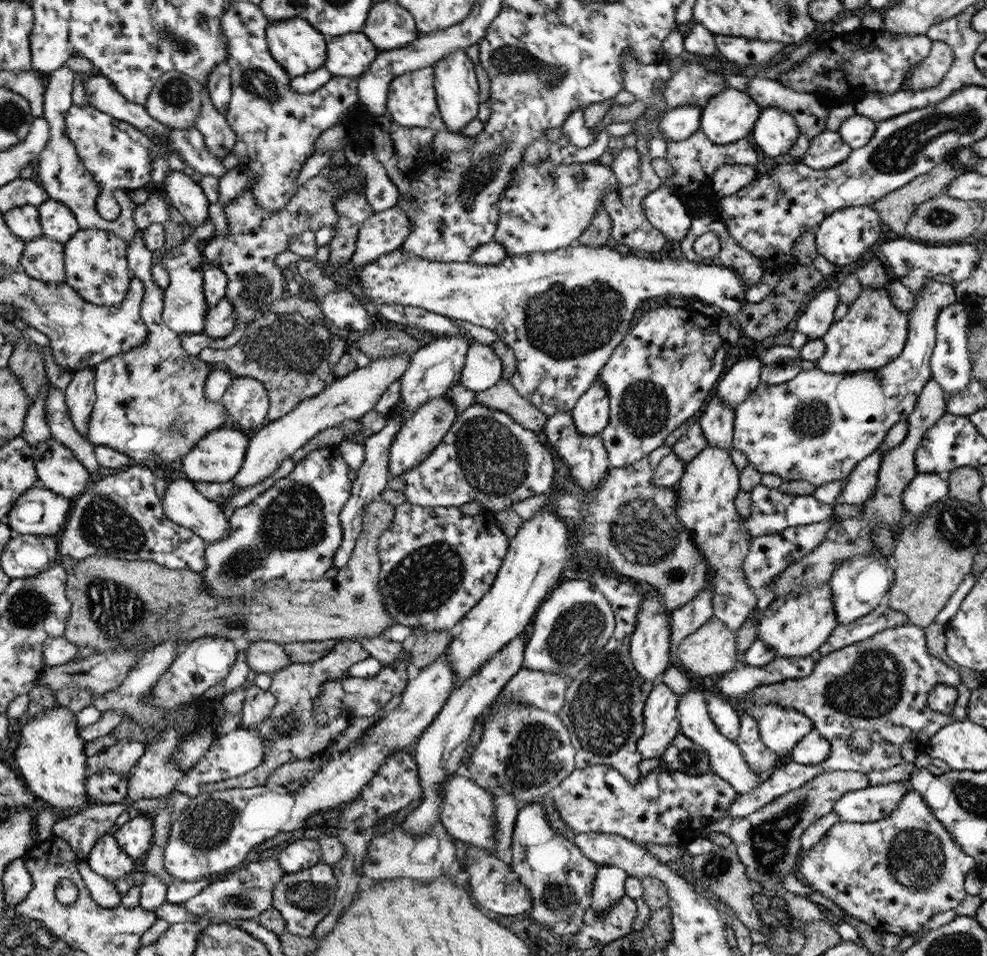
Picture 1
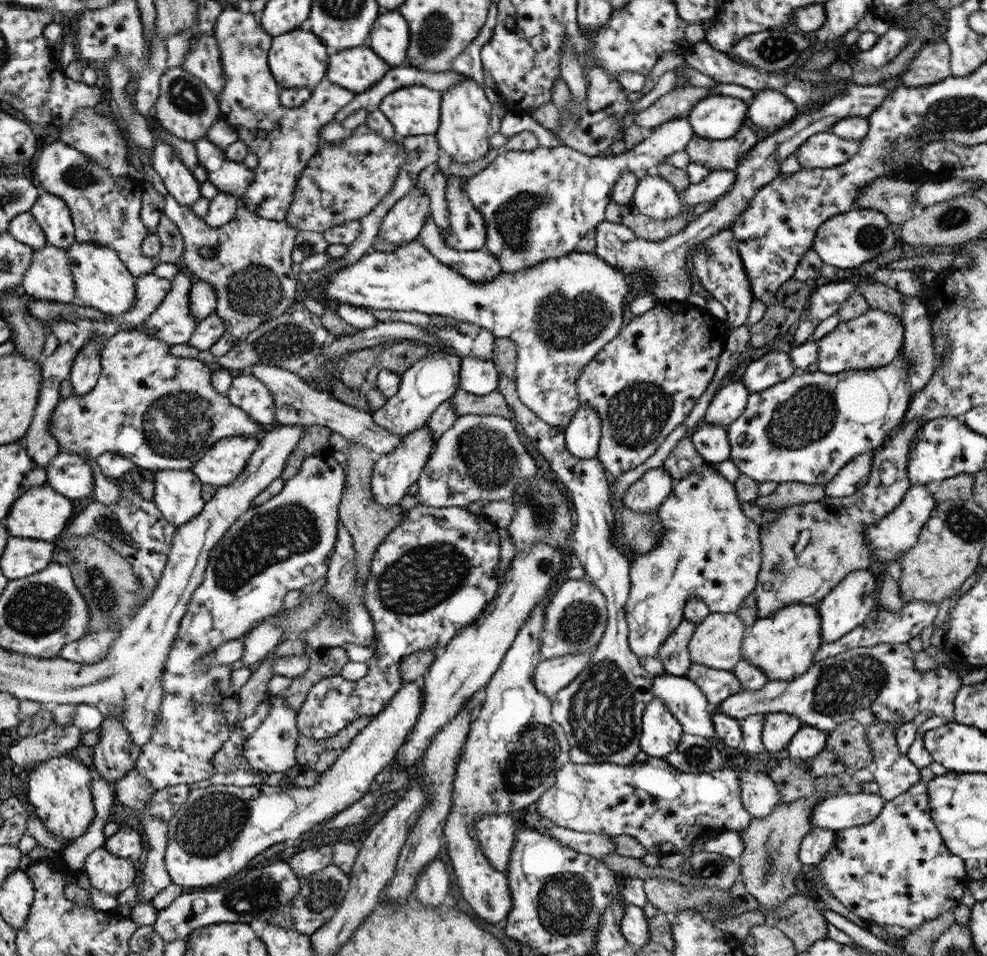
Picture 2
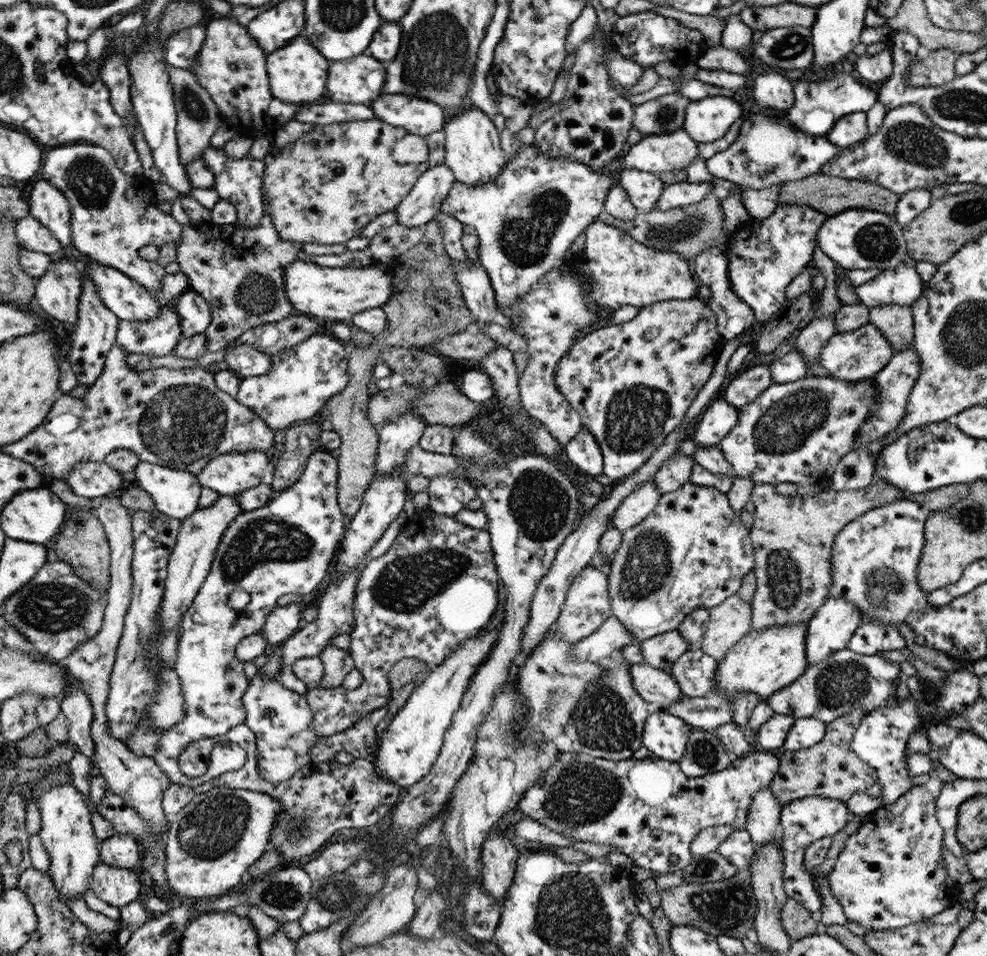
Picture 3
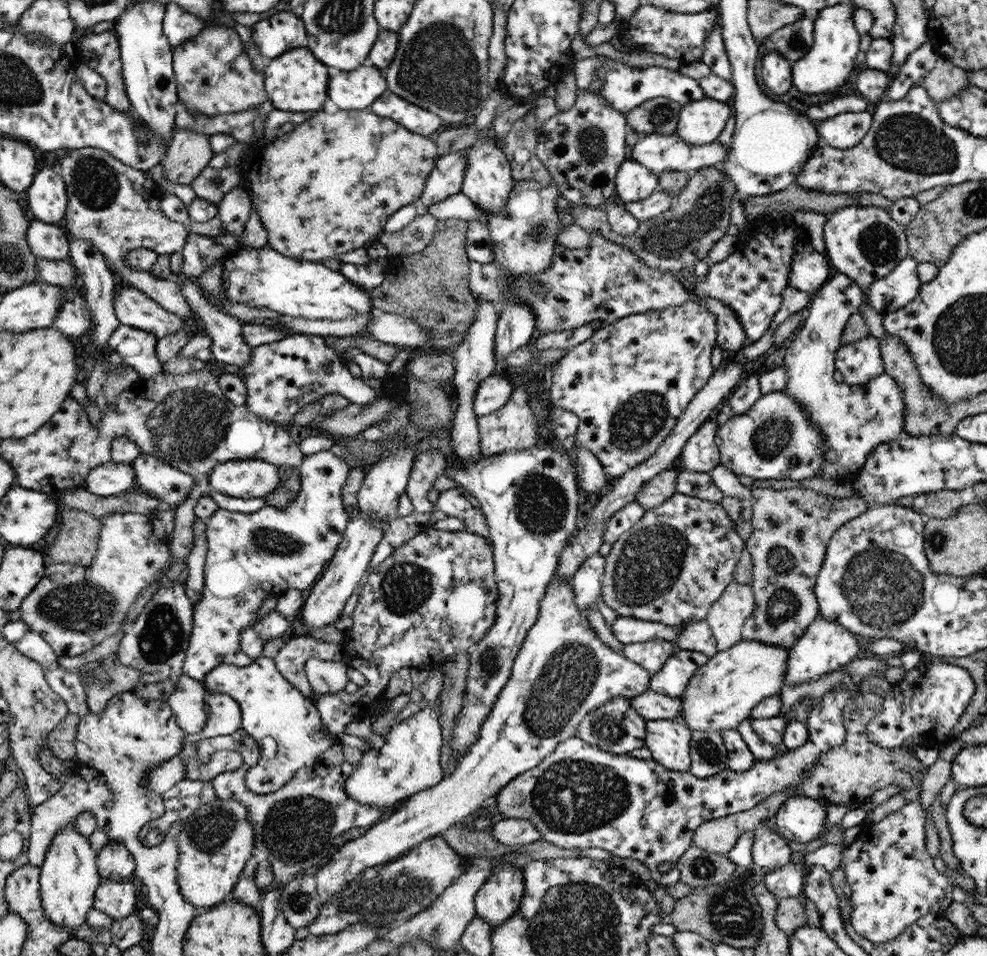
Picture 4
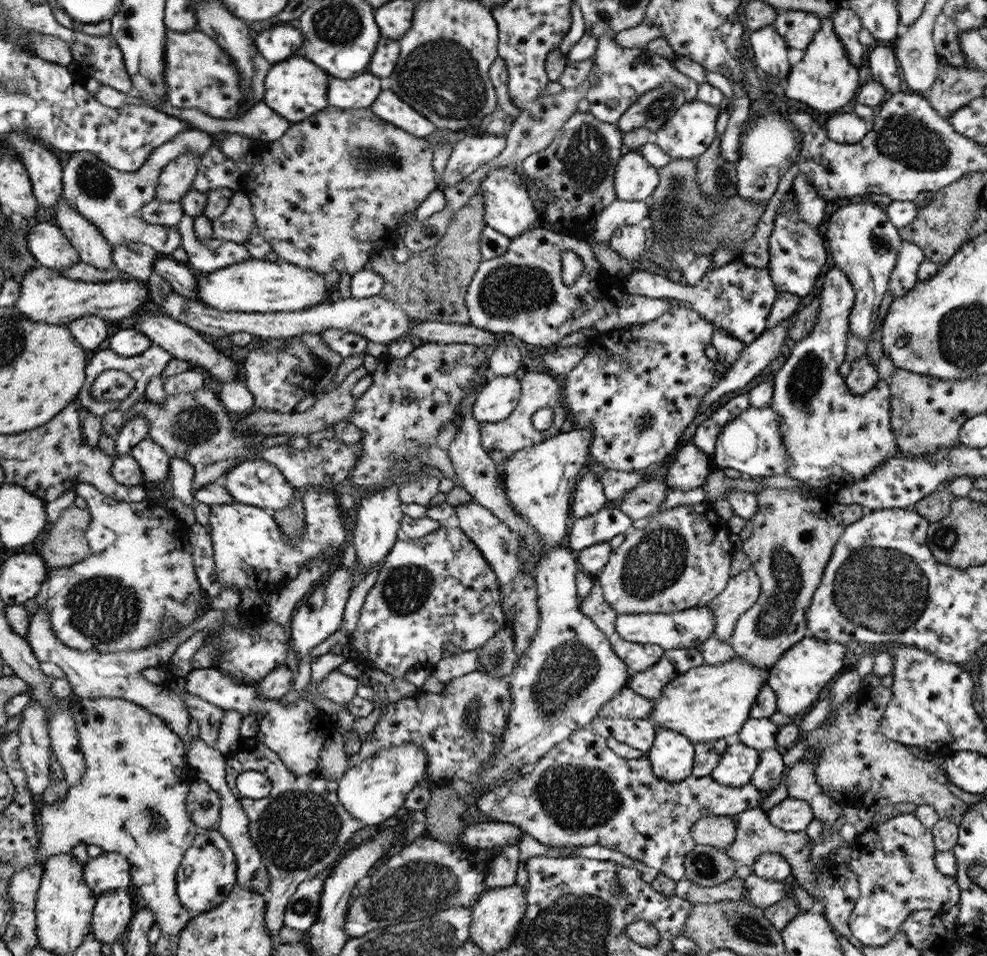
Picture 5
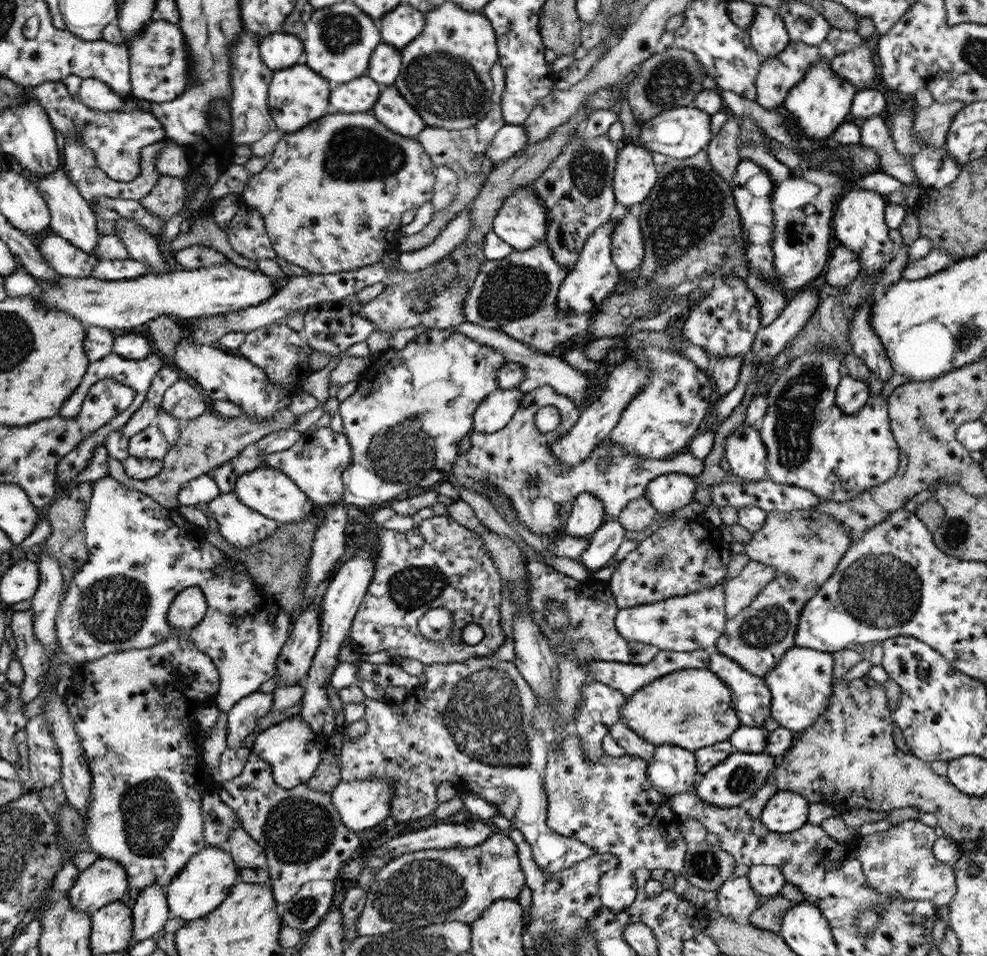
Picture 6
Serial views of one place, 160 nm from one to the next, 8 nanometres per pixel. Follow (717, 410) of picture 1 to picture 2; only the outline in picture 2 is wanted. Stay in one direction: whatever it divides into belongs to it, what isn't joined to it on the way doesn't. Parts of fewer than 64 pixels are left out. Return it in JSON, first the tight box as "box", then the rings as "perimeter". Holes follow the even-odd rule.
{"box":[691,423,731,464],"perimeter":[[[700,423],[691,431],[691,441],[705,462],[717,464],[731,457],[726,426]]]}

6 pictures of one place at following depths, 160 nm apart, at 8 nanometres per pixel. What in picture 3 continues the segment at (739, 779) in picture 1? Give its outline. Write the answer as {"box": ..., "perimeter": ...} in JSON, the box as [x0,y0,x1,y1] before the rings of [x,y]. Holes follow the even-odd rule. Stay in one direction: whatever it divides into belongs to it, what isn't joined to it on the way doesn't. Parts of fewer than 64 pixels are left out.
{"box":[630,664,781,849],"perimeter":[[[634,664],[630,667],[638,694],[649,702],[652,709],[661,709],[686,697],[673,674],[652,665]],[[768,787],[754,795],[745,829],[756,849],[761,848],[763,844],[777,842],[777,839],[780,841],[781,807]]]}

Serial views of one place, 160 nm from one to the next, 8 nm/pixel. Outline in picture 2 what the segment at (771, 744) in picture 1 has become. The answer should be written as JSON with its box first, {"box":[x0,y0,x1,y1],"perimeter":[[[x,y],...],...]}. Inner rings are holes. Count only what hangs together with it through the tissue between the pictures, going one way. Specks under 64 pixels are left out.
{"box":[761,713,803,752],"perimeter":[[[769,713],[764,716],[761,741],[765,750],[778,752],[787,748],[788,743],[803,723],[796,716],[785,713]]]}

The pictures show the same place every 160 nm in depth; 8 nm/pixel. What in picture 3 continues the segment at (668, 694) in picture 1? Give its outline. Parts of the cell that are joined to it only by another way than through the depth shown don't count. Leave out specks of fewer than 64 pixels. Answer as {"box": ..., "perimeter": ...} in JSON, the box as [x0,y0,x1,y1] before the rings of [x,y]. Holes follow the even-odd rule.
{"box":[642,709,693,763],"perimeter":[[[651,709],[642,744],[654,757],[678,763],[685,754],[693,730],[682,718]]]}

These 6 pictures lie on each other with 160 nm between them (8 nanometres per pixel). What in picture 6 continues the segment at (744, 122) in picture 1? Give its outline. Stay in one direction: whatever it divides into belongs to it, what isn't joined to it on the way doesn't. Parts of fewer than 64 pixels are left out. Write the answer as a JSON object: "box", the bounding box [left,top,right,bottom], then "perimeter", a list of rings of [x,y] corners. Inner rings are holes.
{"box":[638,106,712,159],"perimeter":[[[682,106],[656,115],[653,119],[638,122],[641,126],[639,142],[652,152],[665,154],[668,159],[687,159],[708,147],[712,133],[712,115],[697,106]]]}

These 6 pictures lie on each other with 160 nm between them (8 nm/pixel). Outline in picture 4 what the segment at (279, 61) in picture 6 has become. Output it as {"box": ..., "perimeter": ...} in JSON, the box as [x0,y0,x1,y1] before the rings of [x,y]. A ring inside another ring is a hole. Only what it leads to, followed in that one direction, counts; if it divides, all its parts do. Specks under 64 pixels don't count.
{"box":[250,12,309,58],"perimeter":[[[278,12],[270,18],[250,26],[252,43],[258,46],[265,58],[284,55],[286,50],[306,47],[309,39],[305,23],[300,15],[292,12]]]}

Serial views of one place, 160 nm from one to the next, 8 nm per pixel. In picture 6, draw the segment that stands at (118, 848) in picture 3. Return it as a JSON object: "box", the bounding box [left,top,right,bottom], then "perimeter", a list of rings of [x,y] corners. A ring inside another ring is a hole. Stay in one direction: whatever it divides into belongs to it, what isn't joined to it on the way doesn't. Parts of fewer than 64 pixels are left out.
{"box":[69,857,129,913],"perimeter":[[[100,857],[79,872],[69,890],[72,905],[78,912],[93,913],[108,903],[120,900],[129,888],[125,865]]]}

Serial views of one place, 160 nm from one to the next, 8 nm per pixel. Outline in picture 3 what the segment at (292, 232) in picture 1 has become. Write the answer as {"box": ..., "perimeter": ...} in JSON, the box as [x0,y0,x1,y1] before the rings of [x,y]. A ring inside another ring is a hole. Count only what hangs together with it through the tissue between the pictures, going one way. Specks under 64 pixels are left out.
{"box":[176,212,300,353],"perimeter":[[[266,212],[258,227],[252,229],[242,229],[237,222],[226,225],[214,224],[212,221],[182,224],[184,231],[176,248],[177,262],[180,270],[189,277],[188,289],[200,293],[212,313],[212,322],[205,330],[208,353],[224,349],[248,329],[268,322],[282,321],[295,314],[292,303],[284,292],[283,272],[284,266],[297,259],[300,245],[281,240],[271,220],[270,214]]]}

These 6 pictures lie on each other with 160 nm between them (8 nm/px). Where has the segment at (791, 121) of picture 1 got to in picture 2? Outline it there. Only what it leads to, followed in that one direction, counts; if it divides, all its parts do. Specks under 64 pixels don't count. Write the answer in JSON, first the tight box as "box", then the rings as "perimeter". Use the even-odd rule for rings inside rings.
{"box":[748,89,798,134],"perimeter":[[[770,89],[756,90],[748,107],[748,118],[768,134],[784,127],[798,113],[794,101]]]}

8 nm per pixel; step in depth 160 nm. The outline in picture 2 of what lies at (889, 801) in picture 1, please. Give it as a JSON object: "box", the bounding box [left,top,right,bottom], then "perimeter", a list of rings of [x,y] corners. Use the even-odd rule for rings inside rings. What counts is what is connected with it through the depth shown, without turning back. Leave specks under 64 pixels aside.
{"box":[812,792,885,831],"perimeter":[[[841,792],[833,797],[820,799],[812,807],[813,828],[838,831],[872,822],[882,810],[885,800],[878,794],[848,794]]]}

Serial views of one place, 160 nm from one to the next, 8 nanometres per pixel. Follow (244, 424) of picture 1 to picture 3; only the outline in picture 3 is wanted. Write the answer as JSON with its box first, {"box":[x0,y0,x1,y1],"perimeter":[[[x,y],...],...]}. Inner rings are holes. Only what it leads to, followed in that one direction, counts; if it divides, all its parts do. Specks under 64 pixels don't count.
{"box":[236,335,349,428],"perimeter":[[[312,335],[282,355],[272,355],[271,369],[260,376],[243,377],[236,399],[249,406],[270,428],[290,427],[321,412],[323,406],[349,383],[346,345],[330,335]]]}

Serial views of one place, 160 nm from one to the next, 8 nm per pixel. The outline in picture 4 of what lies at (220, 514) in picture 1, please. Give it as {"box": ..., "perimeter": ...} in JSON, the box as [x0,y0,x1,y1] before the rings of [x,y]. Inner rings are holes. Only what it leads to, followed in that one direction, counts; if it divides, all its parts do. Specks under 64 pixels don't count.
{"box":[132,454,193,508],"perimeter":[[[140,454],[132,462],[136,479],[143,492],[154,495],[162,502],[162,508],[176,508],[189,495],[193,477],[152,454]]]}

